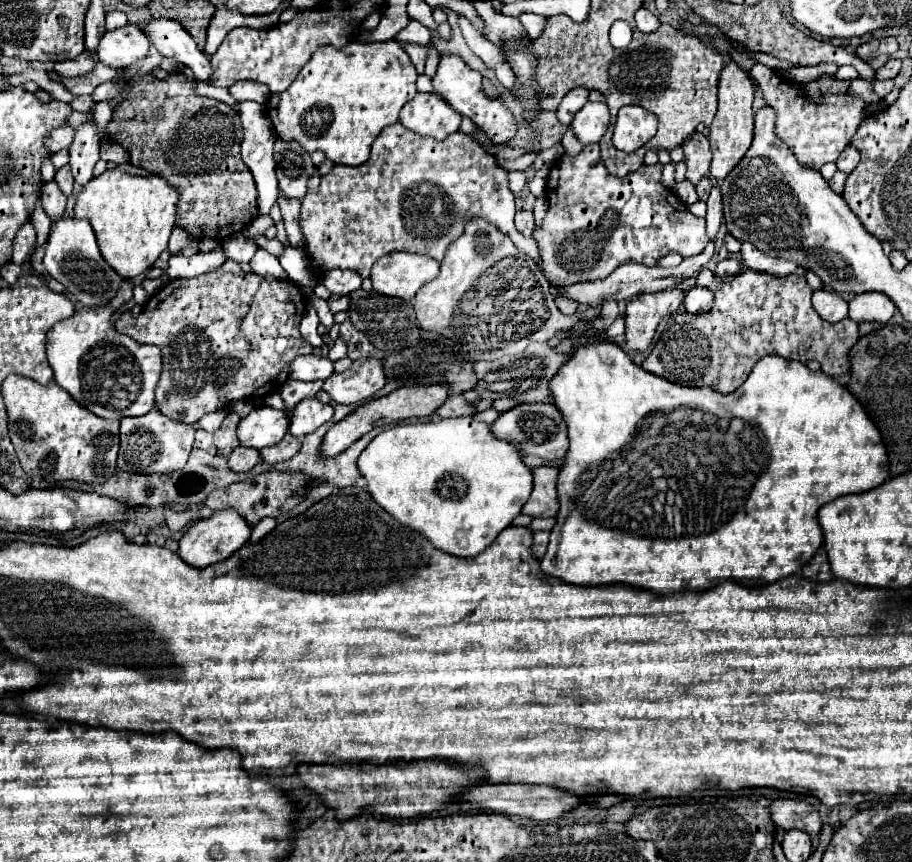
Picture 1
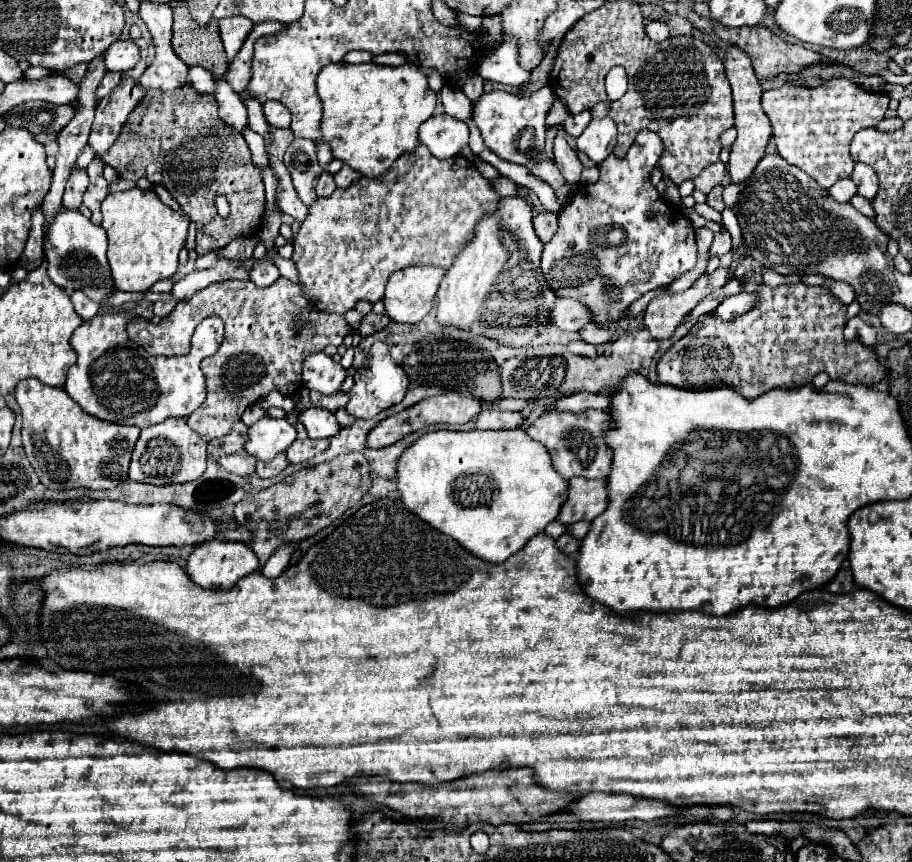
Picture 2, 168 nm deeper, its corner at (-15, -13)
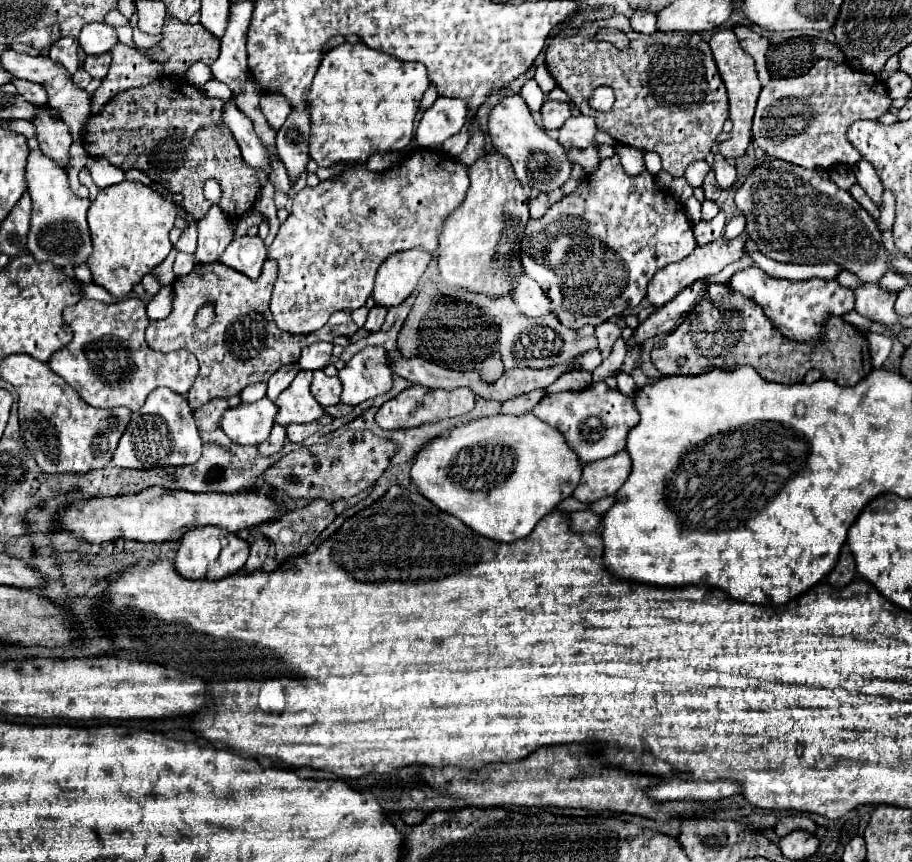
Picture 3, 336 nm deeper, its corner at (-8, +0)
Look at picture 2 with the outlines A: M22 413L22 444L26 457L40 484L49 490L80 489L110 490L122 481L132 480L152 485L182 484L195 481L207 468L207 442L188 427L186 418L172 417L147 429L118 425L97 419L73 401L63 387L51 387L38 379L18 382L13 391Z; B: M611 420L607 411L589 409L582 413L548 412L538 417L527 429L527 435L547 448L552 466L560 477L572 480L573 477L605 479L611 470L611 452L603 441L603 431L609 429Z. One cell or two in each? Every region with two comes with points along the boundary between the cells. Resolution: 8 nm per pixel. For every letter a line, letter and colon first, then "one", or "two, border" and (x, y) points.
A: two, border (141, 430), (130, 456), (127, 473), (129, 479)
B: one

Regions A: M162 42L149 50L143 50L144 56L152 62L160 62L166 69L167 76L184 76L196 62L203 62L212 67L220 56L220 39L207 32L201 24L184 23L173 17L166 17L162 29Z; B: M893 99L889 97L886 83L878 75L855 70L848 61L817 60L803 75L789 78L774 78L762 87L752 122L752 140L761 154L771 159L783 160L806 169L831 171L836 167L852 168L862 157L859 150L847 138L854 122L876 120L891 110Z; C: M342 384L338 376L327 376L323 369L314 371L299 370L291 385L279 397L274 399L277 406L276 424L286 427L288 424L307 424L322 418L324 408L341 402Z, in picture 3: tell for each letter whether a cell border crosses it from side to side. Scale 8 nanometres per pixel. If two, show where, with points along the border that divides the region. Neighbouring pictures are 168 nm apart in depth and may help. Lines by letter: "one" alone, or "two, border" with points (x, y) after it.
A: one
B: one
C: two, border (314, 371), (309, 387), (310, 393), (323, 408)

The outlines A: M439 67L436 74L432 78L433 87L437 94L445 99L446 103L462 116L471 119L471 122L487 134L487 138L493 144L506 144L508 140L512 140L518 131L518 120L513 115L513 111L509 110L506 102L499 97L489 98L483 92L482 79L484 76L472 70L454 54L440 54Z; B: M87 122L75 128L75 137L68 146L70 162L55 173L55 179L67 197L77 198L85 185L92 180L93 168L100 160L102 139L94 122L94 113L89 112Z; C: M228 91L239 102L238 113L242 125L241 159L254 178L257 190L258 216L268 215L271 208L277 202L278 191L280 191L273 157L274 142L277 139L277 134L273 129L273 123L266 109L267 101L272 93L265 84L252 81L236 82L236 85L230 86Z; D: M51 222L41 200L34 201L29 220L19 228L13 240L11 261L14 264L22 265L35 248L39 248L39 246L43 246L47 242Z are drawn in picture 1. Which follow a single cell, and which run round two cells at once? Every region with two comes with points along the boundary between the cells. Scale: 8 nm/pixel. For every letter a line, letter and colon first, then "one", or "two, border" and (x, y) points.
A: one
B: two, border (68, 164), (74, 177), (72, 195)
C: two, border (239, 103), (244, 100), (252, 100), (261, 103), (265, 107)
D: two, border (28, 220), (35, 233), (34, 245), (36, 247)

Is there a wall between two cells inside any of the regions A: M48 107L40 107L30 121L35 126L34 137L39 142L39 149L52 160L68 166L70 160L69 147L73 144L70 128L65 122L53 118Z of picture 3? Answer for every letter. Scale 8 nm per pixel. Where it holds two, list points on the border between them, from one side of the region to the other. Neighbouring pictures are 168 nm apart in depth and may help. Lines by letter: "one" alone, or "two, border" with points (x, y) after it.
A: one

